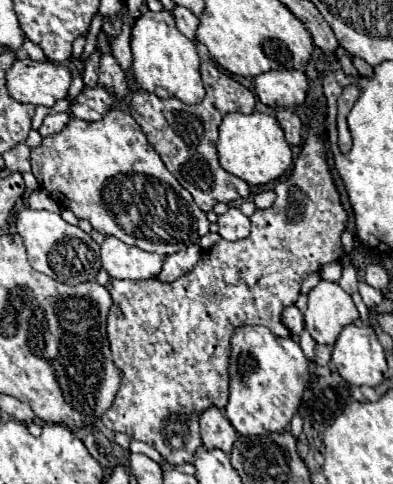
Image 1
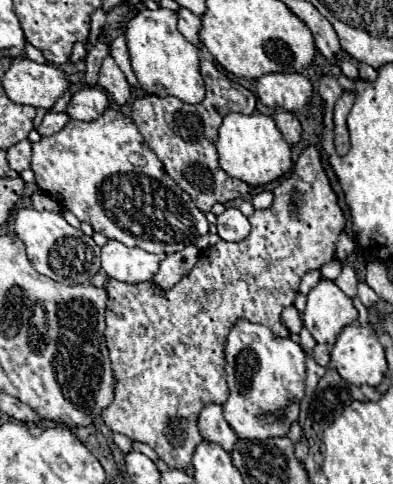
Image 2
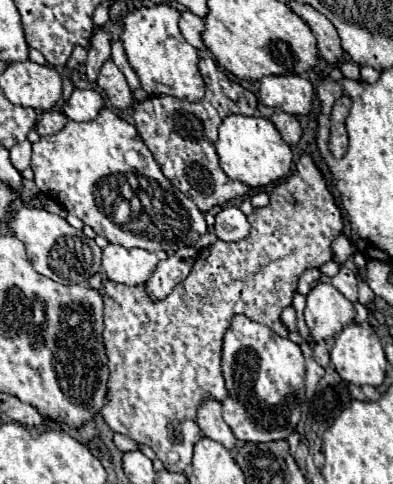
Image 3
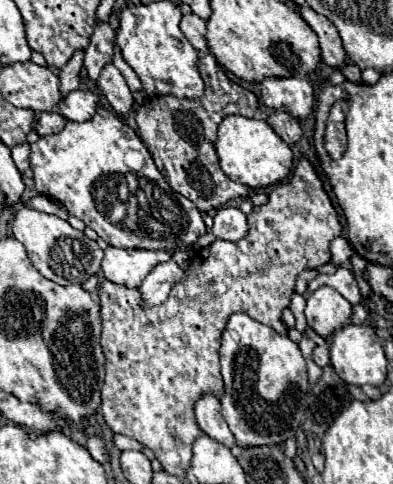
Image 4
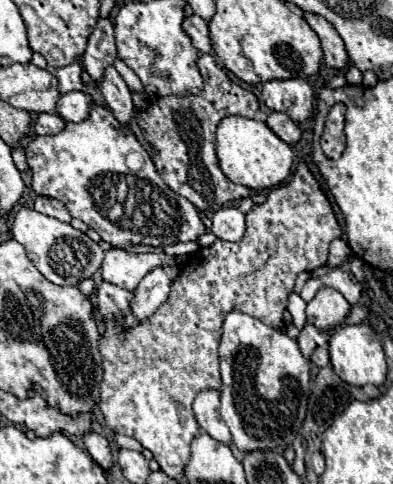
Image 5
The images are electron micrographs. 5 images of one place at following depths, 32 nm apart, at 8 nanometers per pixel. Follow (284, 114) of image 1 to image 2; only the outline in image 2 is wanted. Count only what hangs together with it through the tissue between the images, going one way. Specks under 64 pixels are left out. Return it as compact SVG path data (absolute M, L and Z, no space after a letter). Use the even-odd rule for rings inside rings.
M276 110L272 118L276 120L276 126L280 128L280 132L284 134L288 144L298 144L300 142L300 134L302 134L300 120L292 112L288 112L288 110Z

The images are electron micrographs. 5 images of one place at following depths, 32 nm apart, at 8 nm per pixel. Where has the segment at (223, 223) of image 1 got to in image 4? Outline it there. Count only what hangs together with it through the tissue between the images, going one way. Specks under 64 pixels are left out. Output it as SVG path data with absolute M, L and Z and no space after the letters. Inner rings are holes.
M226 206L220 208L214 216L214 226L212 226L212 234L220 240L228 240L228 242L238 242L248 234L248 222L246 216L242 214L240 208L234 206Z

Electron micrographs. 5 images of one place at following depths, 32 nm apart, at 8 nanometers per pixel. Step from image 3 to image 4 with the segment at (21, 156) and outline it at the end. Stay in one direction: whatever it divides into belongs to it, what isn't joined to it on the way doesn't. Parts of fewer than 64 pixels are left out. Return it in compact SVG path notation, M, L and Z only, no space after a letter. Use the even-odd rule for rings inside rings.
M22 142L12 148L12 160L20 172L24 172L28 168L28 148L30 148L28 142Z

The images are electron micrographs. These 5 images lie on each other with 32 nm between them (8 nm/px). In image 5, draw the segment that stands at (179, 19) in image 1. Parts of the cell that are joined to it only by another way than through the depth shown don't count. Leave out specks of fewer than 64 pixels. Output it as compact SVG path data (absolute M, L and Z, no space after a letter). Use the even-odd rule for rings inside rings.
M192 14L192 16L184 18L182 28L190 36L194 48L198 48L202 54L208 54L212 50L212 42L208 38L208 22L206 20L202 20L200 16Z

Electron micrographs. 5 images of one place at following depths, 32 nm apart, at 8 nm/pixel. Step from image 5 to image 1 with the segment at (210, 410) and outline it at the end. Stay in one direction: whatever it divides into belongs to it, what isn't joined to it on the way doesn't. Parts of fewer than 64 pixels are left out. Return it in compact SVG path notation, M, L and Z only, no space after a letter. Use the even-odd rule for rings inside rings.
M208 408L202 412L200 430L204 448L220 448L226 454L232 450L232 444L238 438L236 430L232 424L228 424L228 418L224 418L218 408Z

